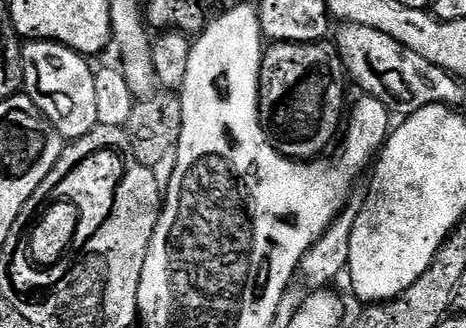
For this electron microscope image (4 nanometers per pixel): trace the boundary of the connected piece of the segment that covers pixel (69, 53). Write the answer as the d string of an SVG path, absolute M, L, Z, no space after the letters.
M28 40L20 49L20 58L24 65L23 95L29 96L38 106L38 110L58 130L65 141L71 142L90 134L98 124L98 106L94 99L94 68L79 52L64 44L55 44L53 40Z

